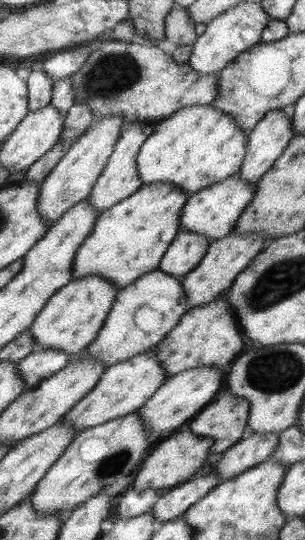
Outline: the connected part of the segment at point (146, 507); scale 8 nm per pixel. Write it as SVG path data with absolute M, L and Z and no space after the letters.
M129 486L114 501L114 516L122 519L136 517L143 513L148 513L153 505L160 499L156 489L145 489L144 491L136 491Z

